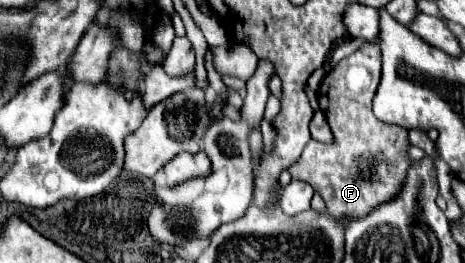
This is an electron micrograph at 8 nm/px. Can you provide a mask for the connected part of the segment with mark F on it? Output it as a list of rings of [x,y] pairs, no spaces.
[[[365,42],[357,52],[353,52],[349,58],[341,60],[321,82],[317,90],[319,106],[323,108],[327,122],[333,130],[335,142],[333,144],[321,144],[311,140],[301,158],[289,166],[289,172],[295,180],[309,182],[317,192],[321,192],[327,212],[335,218],[339,216],[351,216],[359,218],[369,212],[369,208],[375,208],[375,204],[381,204],[383,200],[391,200],[395,192],[399,192],[399,184],[403,180],[403,172],[407,172],[407,164],[411,164],[409,158],[405,158],[405,150],[409,146],[407,142],[407,130],[395,124],[385,124],[375,118],[371,110],[371,100],[375,96],[375,88],[379,84],[381,76],[381,48],[377,42]]]

